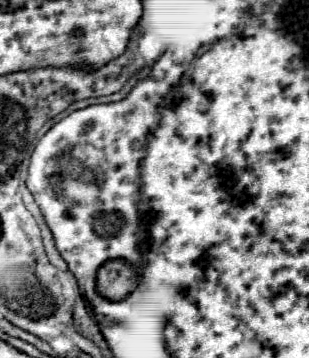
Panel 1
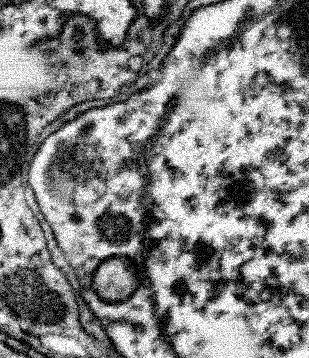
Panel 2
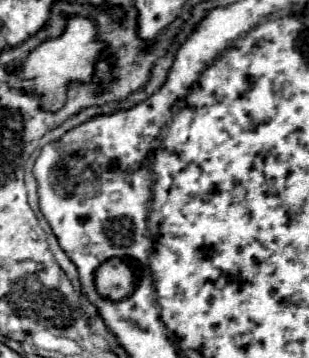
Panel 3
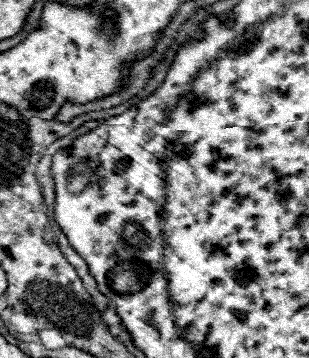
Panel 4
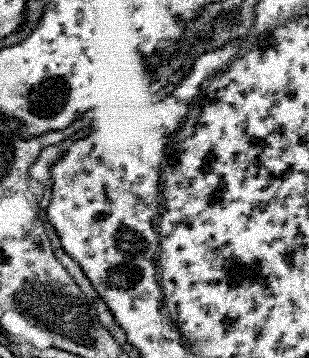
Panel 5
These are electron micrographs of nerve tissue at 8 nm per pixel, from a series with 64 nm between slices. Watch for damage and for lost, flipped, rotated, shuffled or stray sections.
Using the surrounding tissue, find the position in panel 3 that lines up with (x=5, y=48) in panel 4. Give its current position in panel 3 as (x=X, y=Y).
(x=15, y=48)

